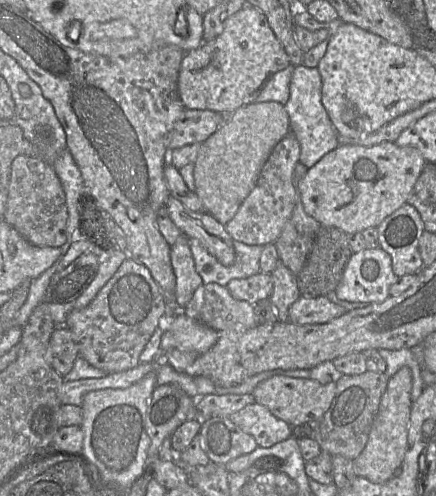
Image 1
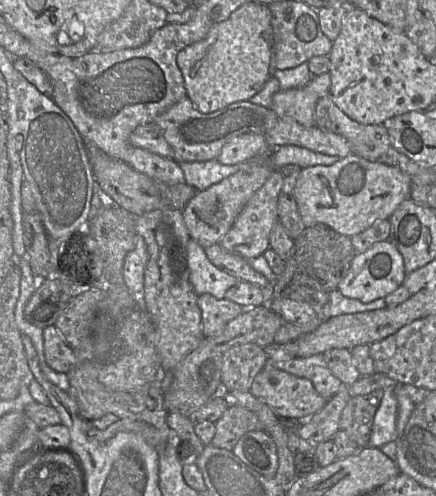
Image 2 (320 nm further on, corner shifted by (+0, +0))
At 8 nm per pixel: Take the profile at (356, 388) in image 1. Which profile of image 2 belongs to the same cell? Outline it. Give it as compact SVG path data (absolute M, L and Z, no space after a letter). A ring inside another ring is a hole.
M383 389L366 395L350 397L339 422L343 430L359 448L368 446L376 410L383 397Z

